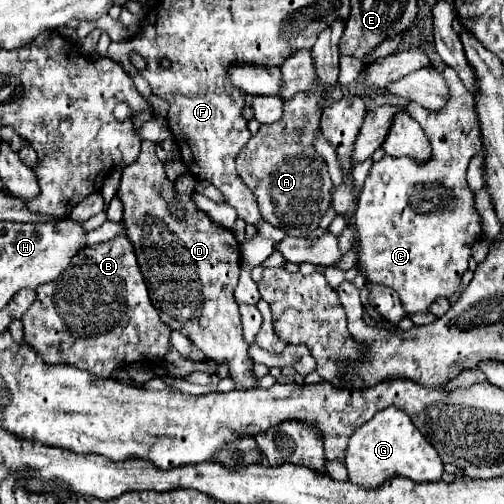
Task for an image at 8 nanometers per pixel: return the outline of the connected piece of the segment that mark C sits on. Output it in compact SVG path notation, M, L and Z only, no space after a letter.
M444 68L446 82L452 82L452 94L446 106L440 112L426 110L418 102L408 102L406 112L424 128L432 154L428 162L416 162L414 158L392 158L384 156L382 160L374 162L364 190L358 198L356 208L356 228L360 238L360 268L376 286L388 286L398 292L406 314L424 312L428 306L440 296L452 296L460 286L460 276L468 268L470 250L474 240L482 238L482 222L476 210L474 190L466 182L466 170L472 156L482 150L480 142L480 124L474 110L472 94L460 84L460 78L452 68Z

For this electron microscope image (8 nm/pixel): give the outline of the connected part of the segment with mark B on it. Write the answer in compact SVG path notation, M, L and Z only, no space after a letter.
M114 238L96 246L90 246L84 254L74 256L72 264L60 278L36 288L38 298L28 312L24 314L24 338L28 344L32 344L34 350L40 350L40 356L44 356L44 362L52 364L74 364L78 362L78 356L84 356L86 364L112 364L112 354L126 354L126 346L134 348L128 350L128 354L136 354L136 346L142 346L140 354L164 354L170 348L170 326L164 326L160 322L160 316L156 314L156 308L152 306L152 300L148 296L148 288L144 284L142 272L136 262L134 246L128 238Z

